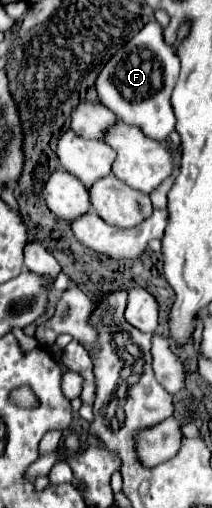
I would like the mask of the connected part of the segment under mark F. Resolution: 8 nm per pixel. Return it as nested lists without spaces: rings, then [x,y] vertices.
[[[157,21],[147,23],[117,55],[103,67],[95,85],[99,93],[99,101],[107,105],[123,123],[139,125],[143,133],[155,141],[169,141],[169,135],[175,131],[175,115],[171,105],[171,93],[175,89],[175,81],[179,79],[179,59],[175,51],[163,41],[163,29]]]

